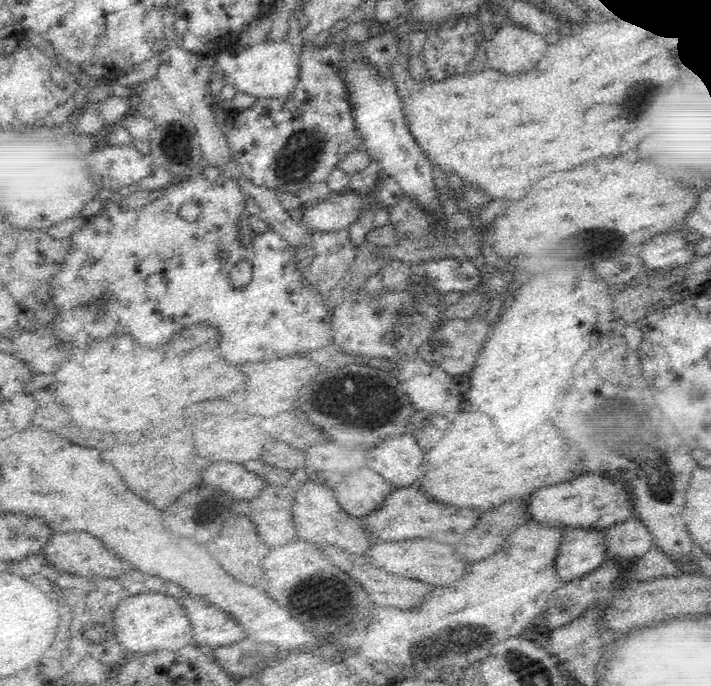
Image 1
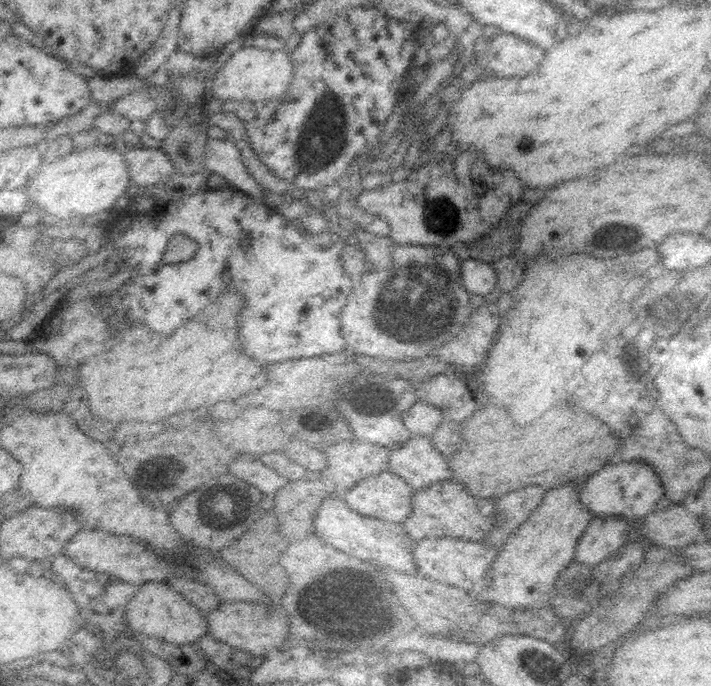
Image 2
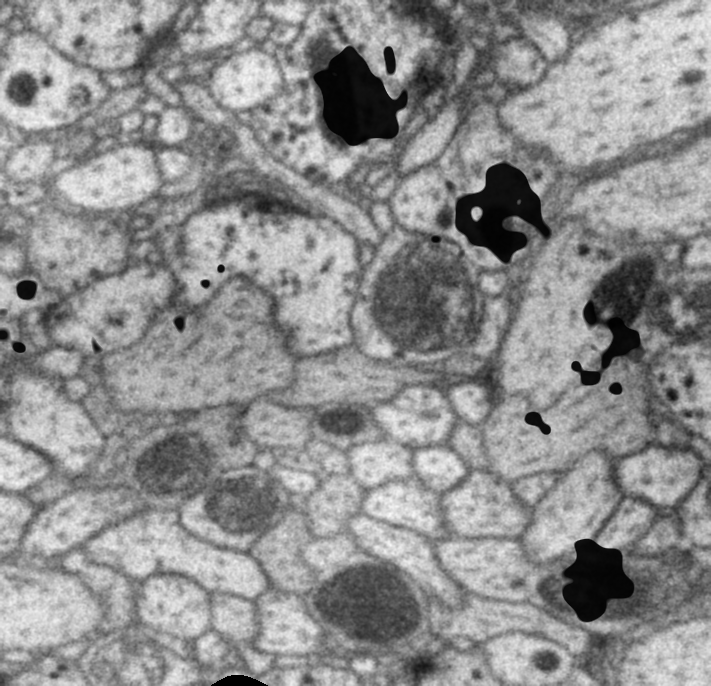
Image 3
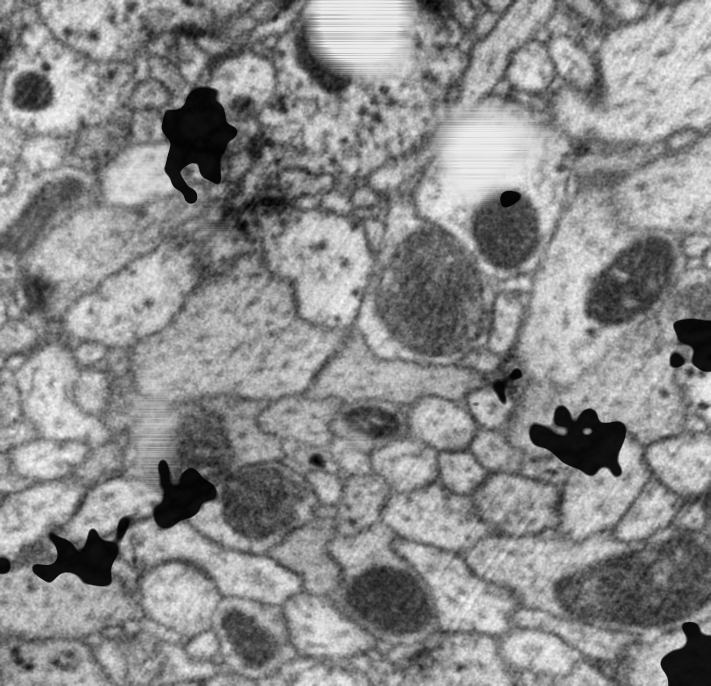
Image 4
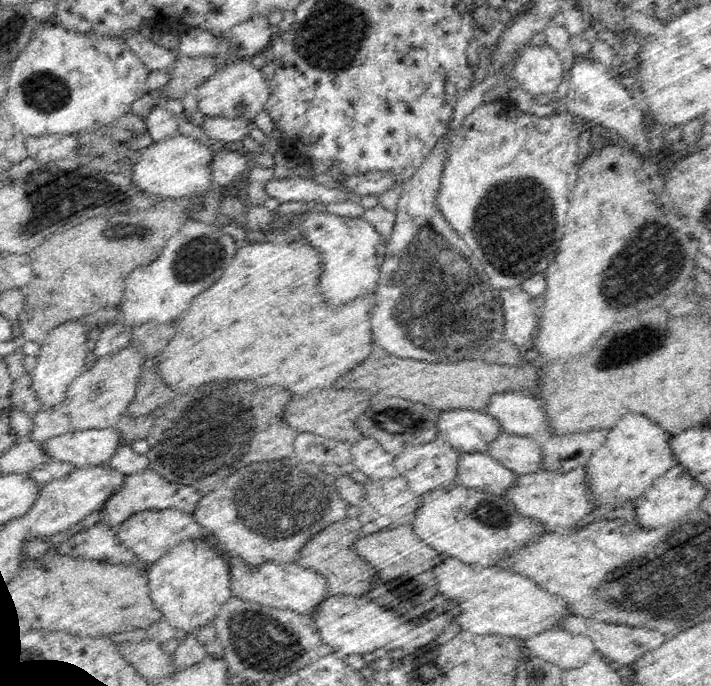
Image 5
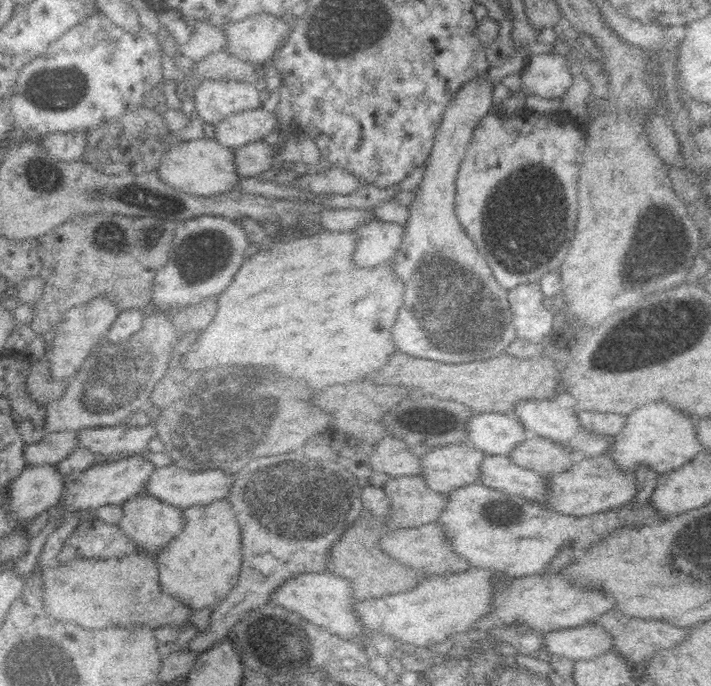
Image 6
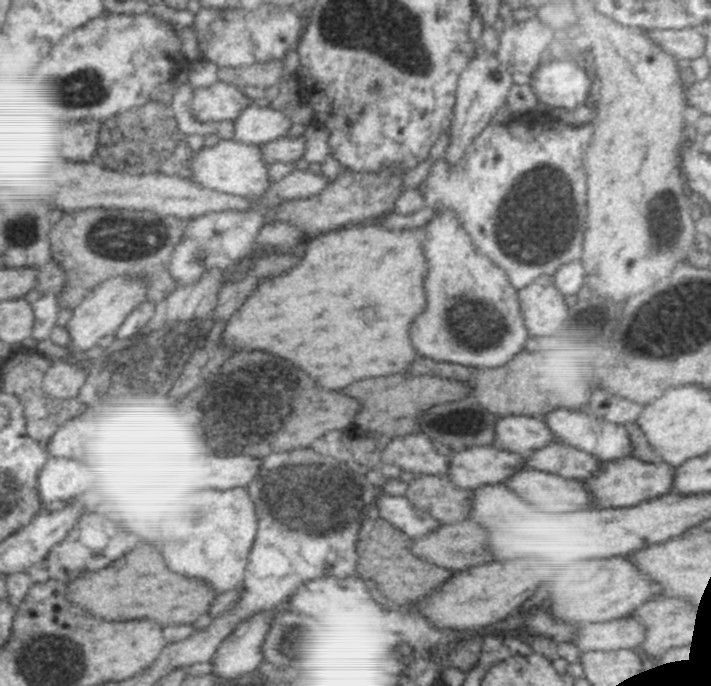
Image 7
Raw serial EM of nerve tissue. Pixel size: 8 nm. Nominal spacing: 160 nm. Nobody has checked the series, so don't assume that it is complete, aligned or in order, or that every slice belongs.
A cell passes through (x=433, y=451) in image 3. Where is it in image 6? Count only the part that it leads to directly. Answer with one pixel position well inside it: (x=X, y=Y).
(x=499, y=472)

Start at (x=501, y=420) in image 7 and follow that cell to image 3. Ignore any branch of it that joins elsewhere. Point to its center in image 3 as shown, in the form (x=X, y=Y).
(x=420, y=416)

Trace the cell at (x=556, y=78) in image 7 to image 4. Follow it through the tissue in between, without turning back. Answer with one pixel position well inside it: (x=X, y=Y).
(x=530, y=69)

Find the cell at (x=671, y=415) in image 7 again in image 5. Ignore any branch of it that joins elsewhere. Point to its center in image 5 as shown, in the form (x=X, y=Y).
(x=637, y=453)

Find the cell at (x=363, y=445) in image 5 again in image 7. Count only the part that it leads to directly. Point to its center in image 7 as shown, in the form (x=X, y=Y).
(x=414, y=453)

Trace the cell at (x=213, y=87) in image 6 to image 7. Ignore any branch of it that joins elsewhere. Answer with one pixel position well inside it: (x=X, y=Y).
(x=222, y=102)

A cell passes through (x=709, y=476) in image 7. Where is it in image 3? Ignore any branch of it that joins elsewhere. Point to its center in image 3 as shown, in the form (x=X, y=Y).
(x=632, y=519)

